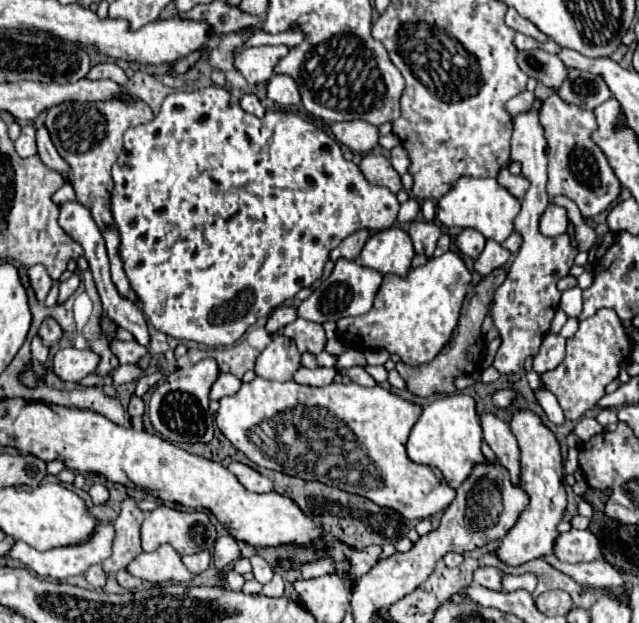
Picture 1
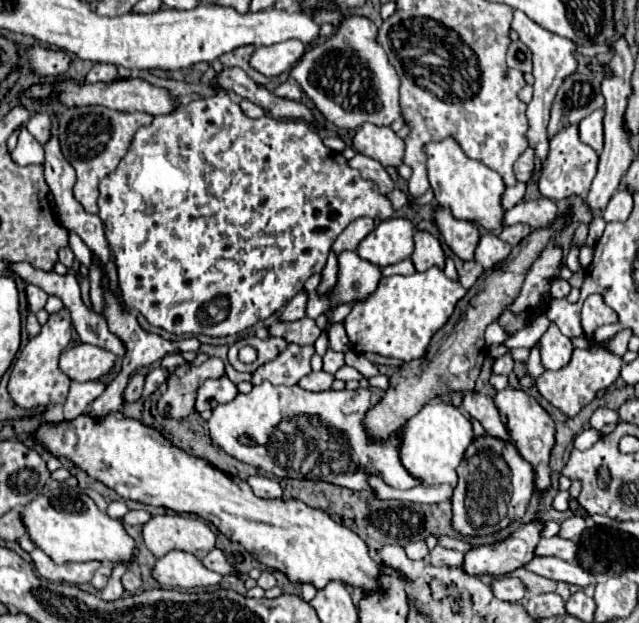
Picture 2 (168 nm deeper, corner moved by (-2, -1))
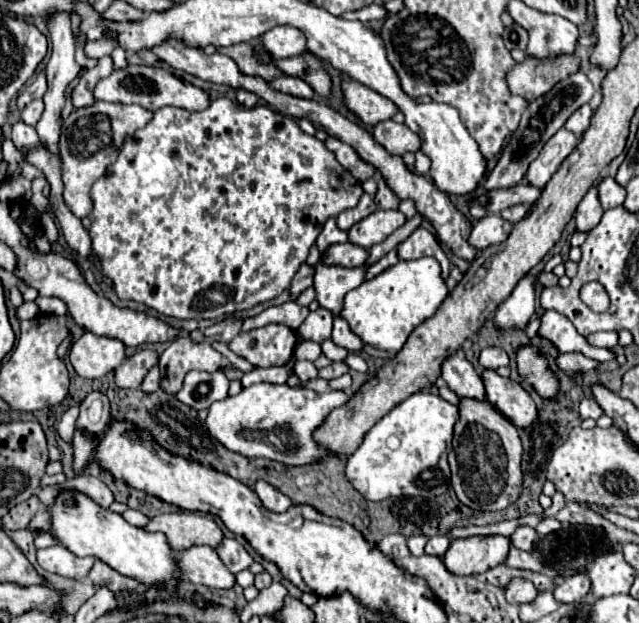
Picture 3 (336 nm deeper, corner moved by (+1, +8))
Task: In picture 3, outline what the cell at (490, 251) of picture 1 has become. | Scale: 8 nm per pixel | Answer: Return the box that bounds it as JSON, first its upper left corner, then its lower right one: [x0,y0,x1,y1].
[469,213,513,251]

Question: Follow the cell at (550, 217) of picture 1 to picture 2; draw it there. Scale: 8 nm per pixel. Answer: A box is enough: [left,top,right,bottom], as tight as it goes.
[504,198,560,230]

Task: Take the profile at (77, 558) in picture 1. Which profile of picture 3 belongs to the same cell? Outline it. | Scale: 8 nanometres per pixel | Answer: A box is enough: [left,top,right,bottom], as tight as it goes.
[37,545,95,579]

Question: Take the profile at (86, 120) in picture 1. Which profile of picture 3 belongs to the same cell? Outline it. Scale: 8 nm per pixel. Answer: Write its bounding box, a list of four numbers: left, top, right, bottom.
[59,101,153,219]

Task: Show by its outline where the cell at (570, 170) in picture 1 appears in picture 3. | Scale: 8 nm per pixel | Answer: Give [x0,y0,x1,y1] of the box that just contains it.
[525,129,579,189]

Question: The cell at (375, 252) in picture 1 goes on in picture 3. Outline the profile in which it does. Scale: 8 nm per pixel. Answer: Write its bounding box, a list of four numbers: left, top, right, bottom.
[347,209,405,249]

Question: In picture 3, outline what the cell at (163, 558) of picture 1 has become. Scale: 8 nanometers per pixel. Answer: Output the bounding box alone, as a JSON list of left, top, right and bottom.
[177,547,237,589]

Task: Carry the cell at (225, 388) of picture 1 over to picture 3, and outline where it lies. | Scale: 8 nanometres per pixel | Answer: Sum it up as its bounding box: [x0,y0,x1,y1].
[175,371,229,409]

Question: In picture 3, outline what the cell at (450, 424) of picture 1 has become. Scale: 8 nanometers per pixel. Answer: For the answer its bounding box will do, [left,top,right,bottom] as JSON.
[347,393,457,501]

